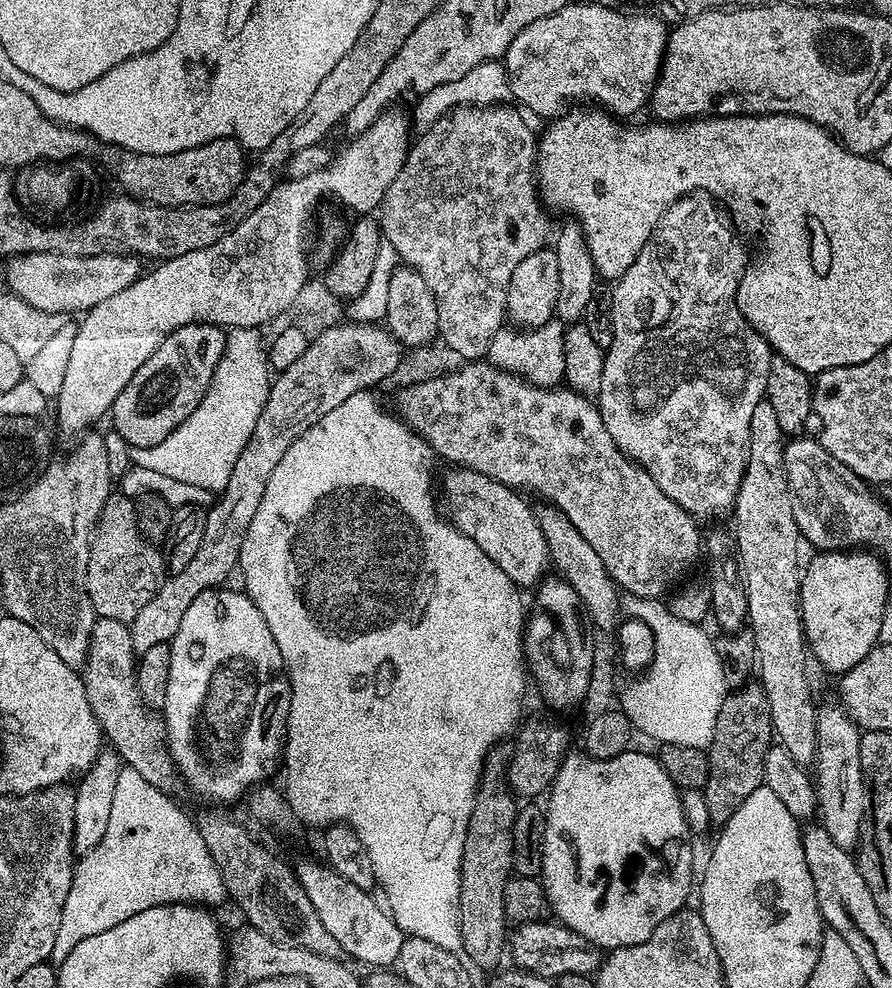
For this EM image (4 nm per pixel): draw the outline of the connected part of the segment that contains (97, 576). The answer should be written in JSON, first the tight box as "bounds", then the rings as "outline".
{"bounds":[86,494,165,625],"outline":[[[123,494],[108,496],[92,534],[90,562],[86,570],[86,590],[97,617],[114,618],[131,625],[138,610],[158,594],[165,579],[165,553],[138,530],[135,499]]]}

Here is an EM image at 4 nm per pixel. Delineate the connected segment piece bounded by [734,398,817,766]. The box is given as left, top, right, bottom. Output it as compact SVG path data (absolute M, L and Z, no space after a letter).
M767 398L760 400L758 406L754 406L754 414L752 415L752 425L750 426L750 438L748 439L748 467L744 469L744 482L740 485L740 494L736 497L736 507L734 509L734 517L736 516L736 528L734 527L734 547L738 557L738 567L740 575L744 581L744 593L748 598L748 623L747 627L754 638L754 646L756 647L756 668L758 669L758 683L764 689L766 698L770 702L770 714L772 715L772 730L775 739L778 741L779 747L785 748L790 754L790 758L794 758L794 762L798 762L803 766L808 766L815 761L816 758L816 709L817 705L812 704L812 688L808 685L808 664L810 665L810 653L806 647L804 638L804 623L800 617L800 577L802 575L802 560L800 564L800 544L802 545L802 537L796 519L792 513L792 502L788 494L788 483L784 480L784 445L786 443L786 434L778 426L778 414L774 414L774 406L770 406Z

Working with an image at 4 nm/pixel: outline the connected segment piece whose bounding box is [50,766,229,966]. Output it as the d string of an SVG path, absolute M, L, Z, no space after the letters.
M121 767L106 834L102 834L102 842L98 842L94 850L83 853L75 861L70 894L66 894L62 922L58 922L58 935L54 938L54 950L50 957L53 965L66 962L70 950L74 950L78 942L86 942L88 938L94 938L94 934L102 934L102 930L110 930L110 926L118 926L118 922L126 922L126 918L142 914L142 910L163 904L213 906L229 899L222 874L206 848L195 819L191 815L188 817L172 799L169 793L158 790L158 786L150 786L138 770Z

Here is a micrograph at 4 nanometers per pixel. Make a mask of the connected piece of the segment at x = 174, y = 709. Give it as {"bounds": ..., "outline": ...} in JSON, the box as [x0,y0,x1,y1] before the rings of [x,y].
{"bounds":[162,586,292,806],"outline":[[[221,586],[206,590],[198,594],[198,598],[194,598],[194,602],[190,602],[190,606],[187,607],[186,614],[182,617],[182,626],[178,626],[178,634],[174,634],[174,638],[170,641],[172,645],[170,683],[166,686],[166,702],[162,709],[164,729],[168,731],[168,749],[176,764],[176,770],[180,773],[181,781],[185,785],[188,783],[194,795],[209,800],[207,803],[212,806],[228,806],[224,804],[230,803],[231,800],[238,799],[239,801],[249,789],[256,785],[263,785],[269,779],[267,776],[275,768],[277,771],[282,760],[284,737],[288,735],[288,711],[292,693],[292,688],[288,685],[284,659],[278,650],[278,642],[274,642],[274,634],[270,634],[270,626],[266,626],[266,618],[262,618],[262,610],[254,606],[247,592],[243,590],[235,592],[234,589],[228,587]]]}

